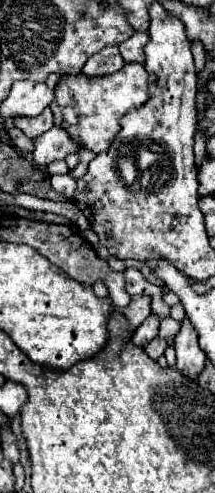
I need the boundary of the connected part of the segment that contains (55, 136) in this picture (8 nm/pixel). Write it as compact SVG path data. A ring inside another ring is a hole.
M54 125L50 131L34 137L32 159L36 165L46 167L48 163L52 163L56 159L64 159L68 153L74 153L78 149L80 147L74 145L74 141L68 137L68 133Z

